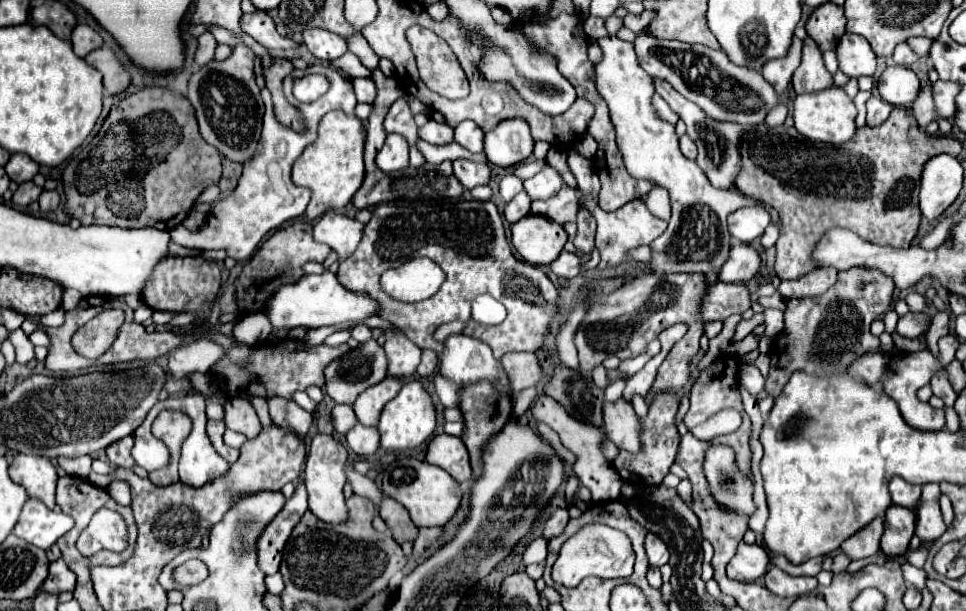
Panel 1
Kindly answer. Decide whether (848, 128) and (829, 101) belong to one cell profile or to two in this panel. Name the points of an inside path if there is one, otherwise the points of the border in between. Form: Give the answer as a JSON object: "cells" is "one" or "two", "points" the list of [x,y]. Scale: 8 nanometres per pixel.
{"cells":"one","points":[[838,115]]}

